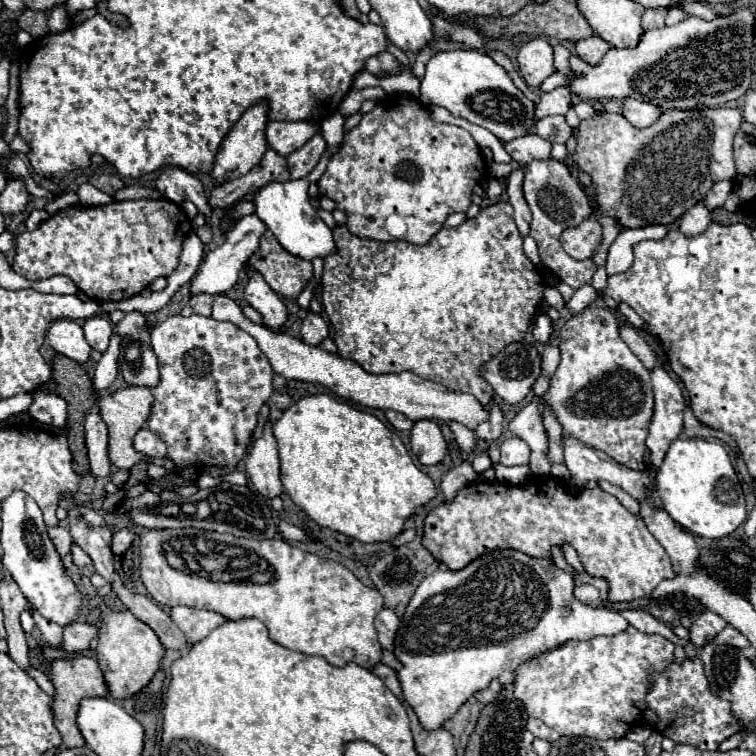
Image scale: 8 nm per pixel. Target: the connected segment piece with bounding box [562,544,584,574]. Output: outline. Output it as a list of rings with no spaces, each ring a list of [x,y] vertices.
[[[564,544],[564,546],[562,546],[562,552],[564,552],[564,558],[566,558],[566,562],[568,562],[568,564],[574,568],[574,572],[576,572],[576,574],[582,574],[582,572],[584,572],[584,568],[582,568],[582,564],[580,564],[578,556],[576,556],[576,550],[574,550],[572,546]]]

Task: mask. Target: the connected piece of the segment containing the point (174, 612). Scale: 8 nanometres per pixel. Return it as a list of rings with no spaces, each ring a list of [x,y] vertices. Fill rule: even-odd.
[[[188,606],[172,608],[170,616],[172,616],[174,624],[178,624],[178,628],[182,628],[182,634],[186,636],[186,640],[190,640],[192,646],[196,642],[200,642],[202,638],[206,638],[216,626],[226,622],[226,618],[216,612],[196,610],[196,608],[188,608]]]

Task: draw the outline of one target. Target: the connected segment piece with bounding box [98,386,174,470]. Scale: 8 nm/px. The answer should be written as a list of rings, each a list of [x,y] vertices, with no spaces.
[[[126,386],[126,388],[120,388],[112,394],[106,394],[102,398],[98,398],[98,406],[100,406],[100,416],[102,420],[106,422],[108,426],[108,456],[110,456],[110,462],[120,468],[120,470],[130,470],[134,464],[147,460],[148,462],[155,463],[166,467],[168,470],[174,468],[174,463],[167,457],[164,458],[150,458],[144,456],[144,454],[138,454],[134,448],[132,448],[132,438],[134,434],[146,424],[148,420],[148,414],[150,414],[150,404],[152,404],[152,390],[146,388],[146,386]]]

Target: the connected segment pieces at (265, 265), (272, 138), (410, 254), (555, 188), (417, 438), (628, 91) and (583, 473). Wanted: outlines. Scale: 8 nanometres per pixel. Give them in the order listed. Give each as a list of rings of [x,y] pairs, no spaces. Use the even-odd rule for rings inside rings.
[[[270,230],[260,238],[258,252],[250,256],[248,264],[264,276],[268,286],[284,298],[298,298],[312,278],[312,264],[300,256],[286,252]]]
[[[272,120],[266,128],[268,146],[282,156],[288,156],[290,152],[302,148],[316,134],[320,134],[320,124],[310,120],[298,120],[298,122]]]
[[[496,202],[484,210],[476,218],[468,218],[456,228],[442,228],[436,236],[430,238],[428,244],[410,244],[406,240],[392,240],[392,242],[374,242],[354,236],[346,226],[332,228],[336,250],[324,258],[324,272],[322,272],[322,306],[326,316],[330,318],[330,324],[334,328],[334,342],[338,346],[338,356],[350,358],[356,364],[360,364],[370,374],[390,374],[390,372],[414,372],[424,380],[438,382],[454,392],[466,392],[476,396],[476,400],[486,406],[494,398],[494,388],[480,376],[480,370],[484,364],[488,364],[494,356],[498,356],[508,344],[520,342],[526,336],[526,330],[530,328],[536,310],[540,302],[544,300],[544,284],[540,274],[536,272],[536,266],[530,262],[530,258],[524,254],[522,248],[522,234],[518,232],[514,224],[514,210],[508,202]]]
[[[554,158],[548,160],[534,160],[524,168],[524,198],[532,212],[530,222],[530,236],[536,240],[542,264],[550,268],[562,282],[572,286],[574,290],[582,288],[584,284],[592,282],[594,272],[598,266],[592,260],[574,260],[568,256],[560,244],[560,236],[566,228],[578,226],[592,214],[592,204],[588,194],[584,192],[582,184],[570,174],[570,168]]]
[[[418,420],[412,426],[410,446],[412,446],[412,452],[418,454],[420,464],[424,466],[440,464],[448,452],[448,444],[438,424],[434,424],[432,420]]]
[[[746,8],[736,10],[730,16],[722,16],[716,20],[700,20],[688,16],[676,26],[664,26],[656,30],[648,30],[642,34],[638,46],[634,48],[610,48],[600,64],[586,64],[576,54],[570,56],[572,76],[568,76],[568,90],[576,94],[580,100],[624,100],[626,96],[634,96],[636,100],[646,100],[658,106],[662,112],[666,110],[694,110],[694,108],[718,108],[730,100],[736,100],[746,94],[752,82],[752,46],[754,46],[754,14]]]
[[[562,434],[562,448],[564,448],[564,462],[572,474],[570,486],[582,486],[588,480],[608,480],[622,490],[626,490],[636,500],[642,500],[646,496],[646,484],[650,484],[648,472],[636,472],[632,468],[626,468],[606,456],[600,450],[584,446],[580,440],[574,440],[574,436]]]

